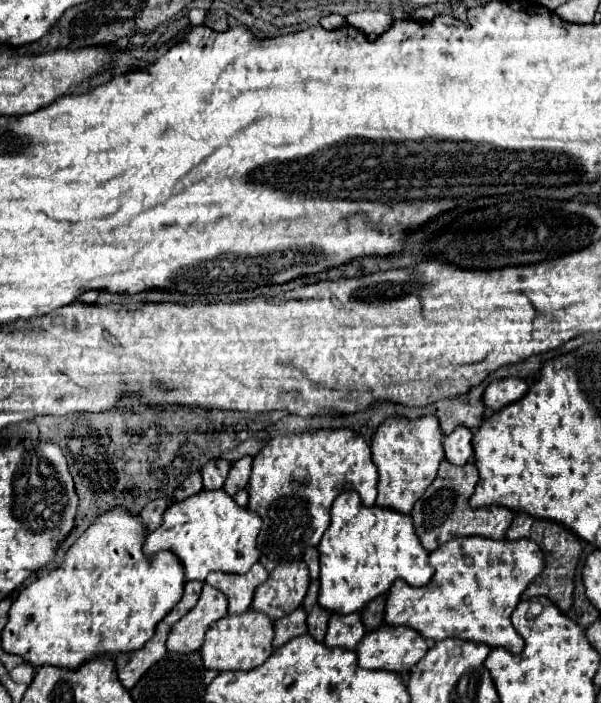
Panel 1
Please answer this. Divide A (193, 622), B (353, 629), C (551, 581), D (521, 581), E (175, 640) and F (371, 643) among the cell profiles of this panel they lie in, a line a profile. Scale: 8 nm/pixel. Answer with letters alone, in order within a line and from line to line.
A E
B
C
D
F

